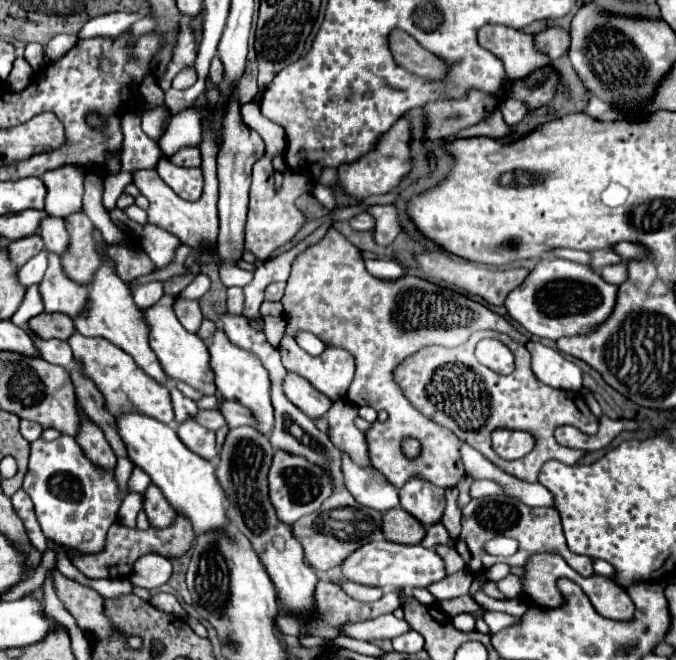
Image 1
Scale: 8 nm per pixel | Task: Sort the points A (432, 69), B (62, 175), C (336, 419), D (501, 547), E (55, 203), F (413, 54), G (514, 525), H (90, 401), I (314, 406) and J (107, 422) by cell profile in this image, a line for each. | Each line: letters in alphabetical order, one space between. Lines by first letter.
A F
B E
C
D
G
H J
I

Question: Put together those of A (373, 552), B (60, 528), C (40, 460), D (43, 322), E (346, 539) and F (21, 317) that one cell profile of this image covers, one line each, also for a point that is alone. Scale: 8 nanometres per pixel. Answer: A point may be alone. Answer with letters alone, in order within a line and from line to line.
A
B C
D
E
F

